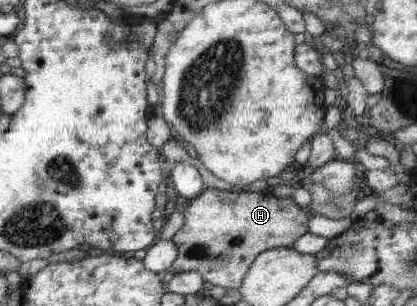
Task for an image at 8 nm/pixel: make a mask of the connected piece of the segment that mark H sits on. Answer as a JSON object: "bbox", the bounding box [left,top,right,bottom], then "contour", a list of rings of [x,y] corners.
{"bbox":[170,187,312,289],"contour":[[[205,187],[182,211],[184,223],[171,237],[178,254],[170,270],[200,273],[212,286],[238,289],[255,257],[268,249],[290,248],[308,231],[306,223],[312,214],[310,207],[298,208],[291,196]]]}

